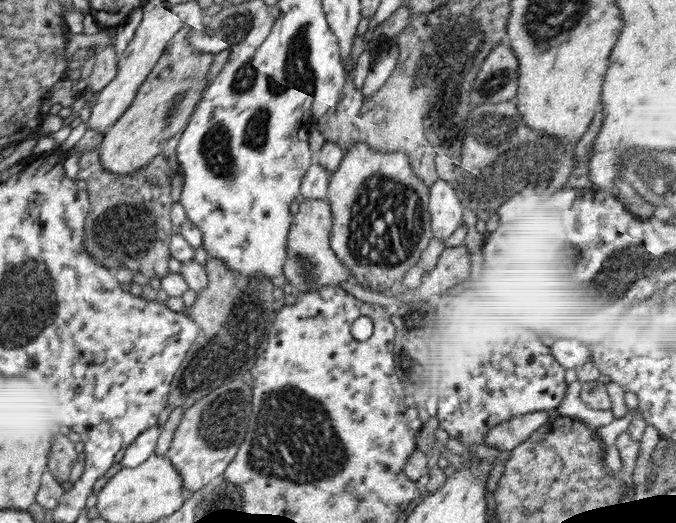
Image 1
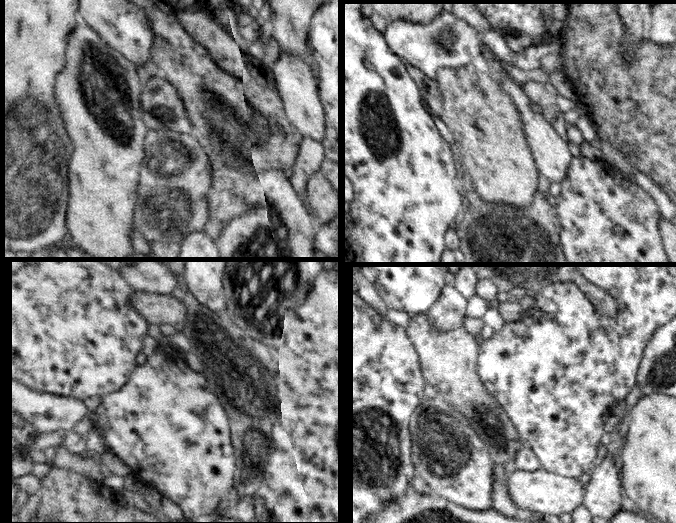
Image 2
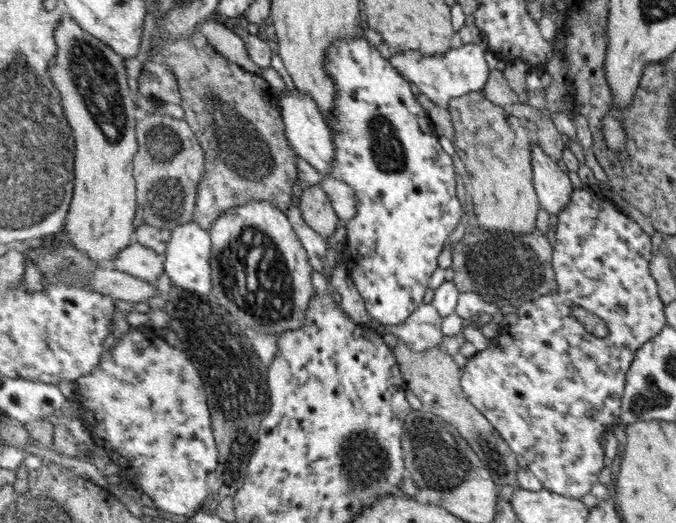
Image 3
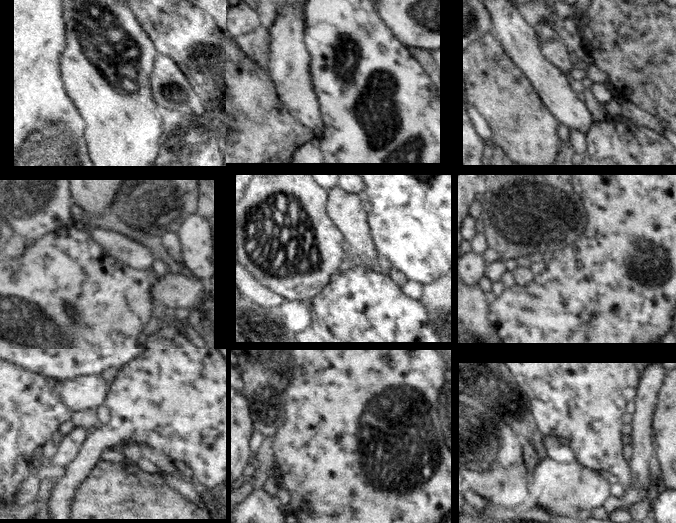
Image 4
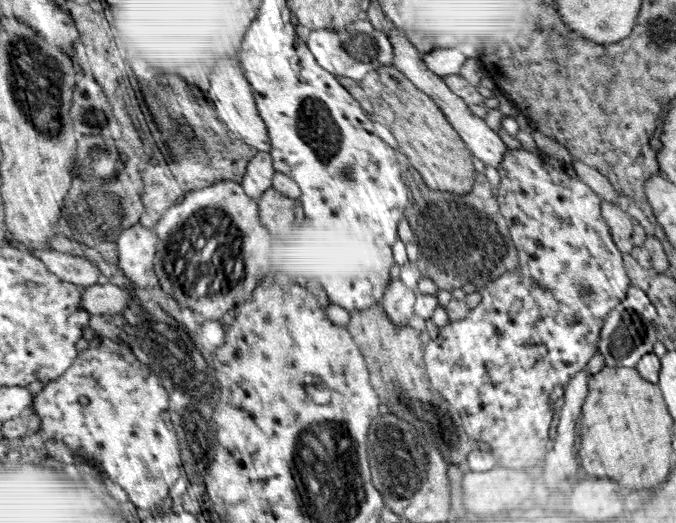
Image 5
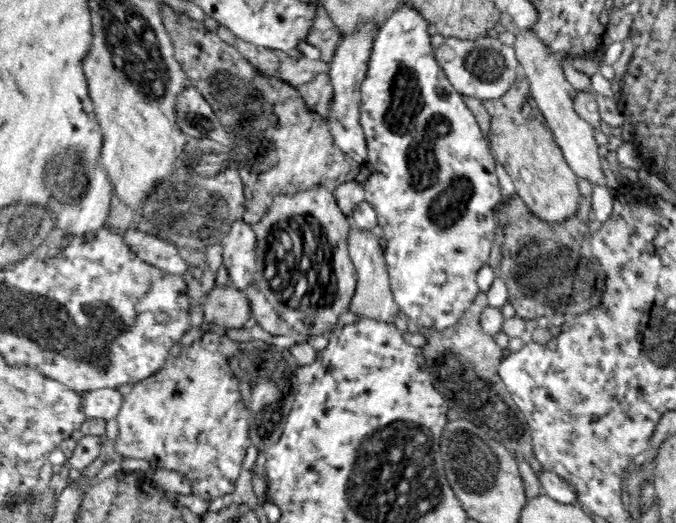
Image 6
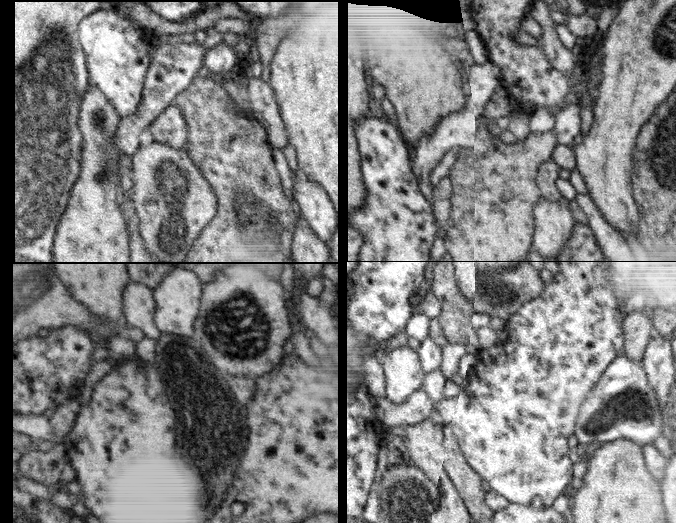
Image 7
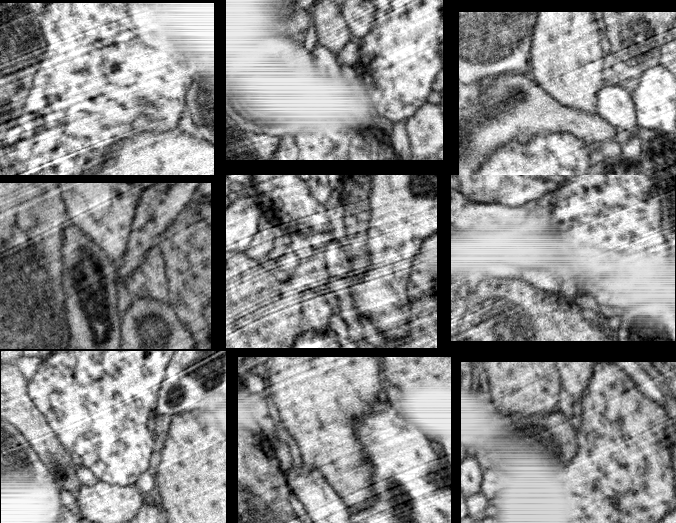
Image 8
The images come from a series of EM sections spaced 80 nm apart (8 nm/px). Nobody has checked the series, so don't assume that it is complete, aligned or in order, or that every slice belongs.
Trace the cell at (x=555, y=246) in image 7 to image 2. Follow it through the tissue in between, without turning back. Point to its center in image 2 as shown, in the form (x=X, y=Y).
(x=553, y=155)

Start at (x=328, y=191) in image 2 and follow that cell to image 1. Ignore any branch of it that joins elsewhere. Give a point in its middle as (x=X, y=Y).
(x=311, y=263)

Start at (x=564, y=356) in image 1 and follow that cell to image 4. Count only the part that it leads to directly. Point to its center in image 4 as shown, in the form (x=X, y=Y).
(x=83, y=392)

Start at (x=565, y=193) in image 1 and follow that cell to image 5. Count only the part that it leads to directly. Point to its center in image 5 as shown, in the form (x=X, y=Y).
(x=74, y=269)

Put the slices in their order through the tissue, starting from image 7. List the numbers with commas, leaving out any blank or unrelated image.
7, 8, 3, 2, 5, 4, 6, 1

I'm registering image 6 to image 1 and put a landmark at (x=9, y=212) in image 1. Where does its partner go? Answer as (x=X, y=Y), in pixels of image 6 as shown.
(x=666, y=252)

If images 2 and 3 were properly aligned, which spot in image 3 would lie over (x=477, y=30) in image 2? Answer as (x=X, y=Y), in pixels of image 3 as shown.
(x=481, y=53)

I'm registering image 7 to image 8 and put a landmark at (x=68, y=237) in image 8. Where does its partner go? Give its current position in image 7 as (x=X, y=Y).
(x=83, y=82)

